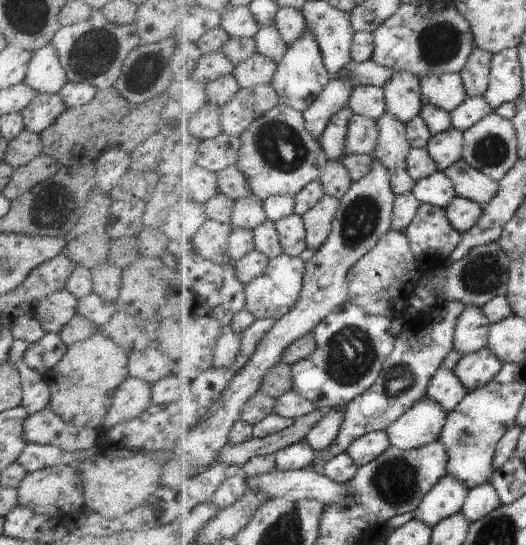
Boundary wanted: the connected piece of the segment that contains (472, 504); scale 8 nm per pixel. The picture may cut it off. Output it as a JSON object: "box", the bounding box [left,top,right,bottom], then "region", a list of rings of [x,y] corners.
{"box":[463,482,503,523],"region":[[[490,482],[471,489],[463,512],[468,516],[468,519],[471,519],[472,523],[476,523],[480,519],[487,518],[503,504],[500,492]]]}

